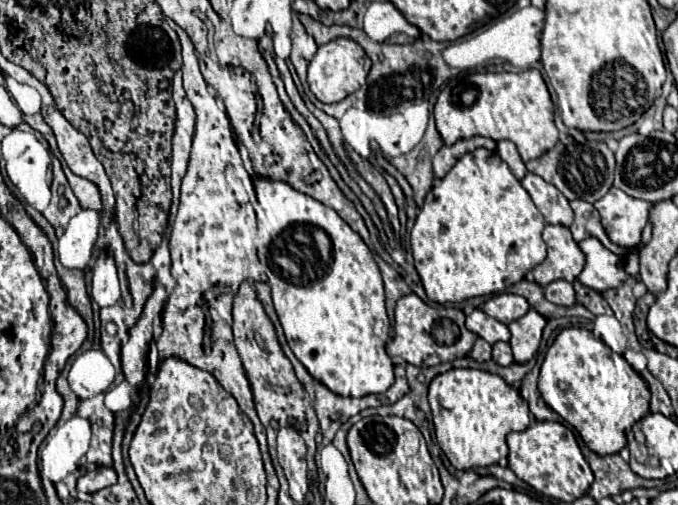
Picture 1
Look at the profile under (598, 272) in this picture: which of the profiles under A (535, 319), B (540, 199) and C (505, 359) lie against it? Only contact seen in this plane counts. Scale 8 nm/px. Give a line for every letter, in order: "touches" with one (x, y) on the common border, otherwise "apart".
A: apart
B: apart
C: apart

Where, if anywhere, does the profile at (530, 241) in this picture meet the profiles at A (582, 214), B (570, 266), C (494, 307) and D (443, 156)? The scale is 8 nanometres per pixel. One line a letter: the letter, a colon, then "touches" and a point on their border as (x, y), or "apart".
A: apart
B: touches (546, 249)
C: touches (497, 292)
D: touches (462, 156)

